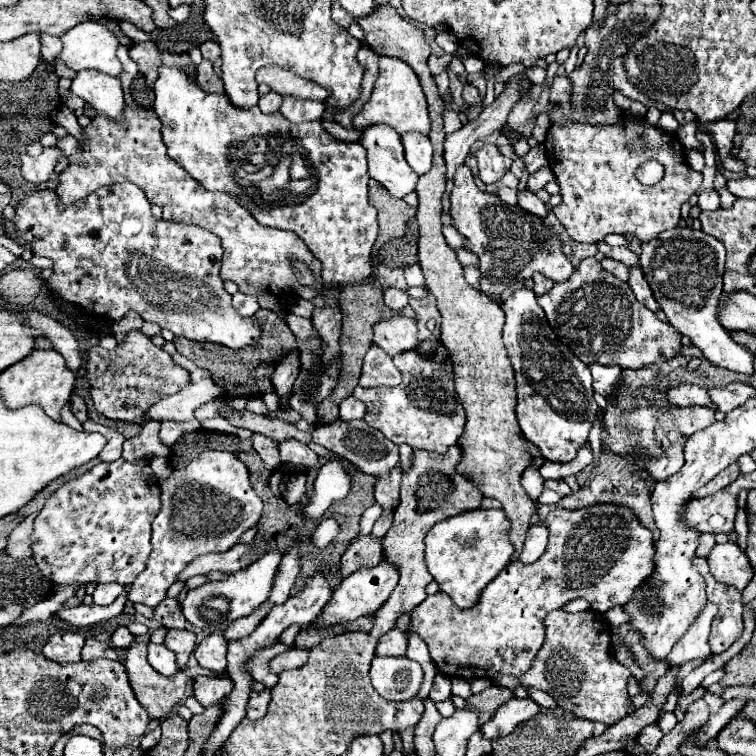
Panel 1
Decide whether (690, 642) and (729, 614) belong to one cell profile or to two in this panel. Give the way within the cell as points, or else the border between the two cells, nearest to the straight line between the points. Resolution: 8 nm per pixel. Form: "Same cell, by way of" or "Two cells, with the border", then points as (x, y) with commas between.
Two cells, with the border (707, 601), (715, 602), (719, 606), (719, 613), (712, 620), (711, 632), (709, 635), (709, 645), (712, 654)

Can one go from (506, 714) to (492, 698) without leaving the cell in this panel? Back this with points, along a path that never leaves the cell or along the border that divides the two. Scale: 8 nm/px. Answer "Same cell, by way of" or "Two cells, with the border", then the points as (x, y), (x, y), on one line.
Two cells, with the border (496, 712), (496, 710), (500, 708), (502, 704), (505, 704), (506, 702), (508, 702), (508, 700), (513, 699), (513, 697)

